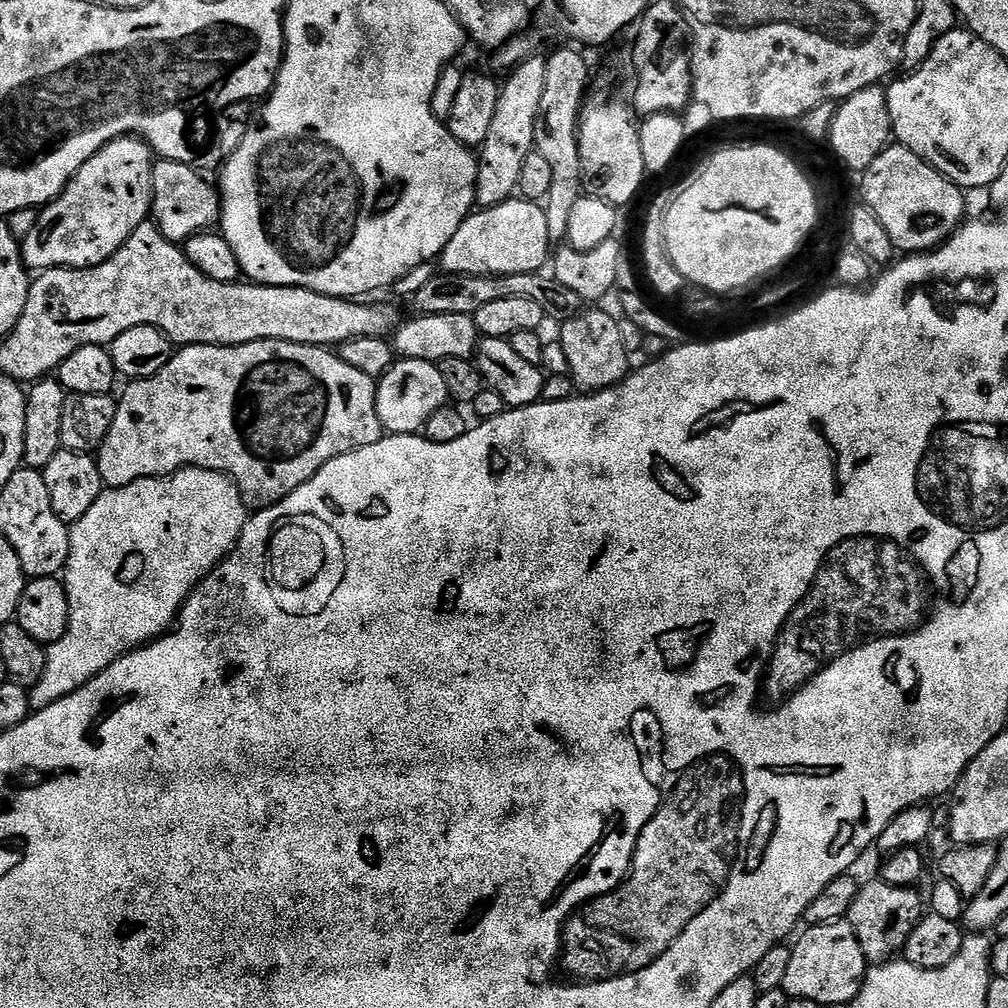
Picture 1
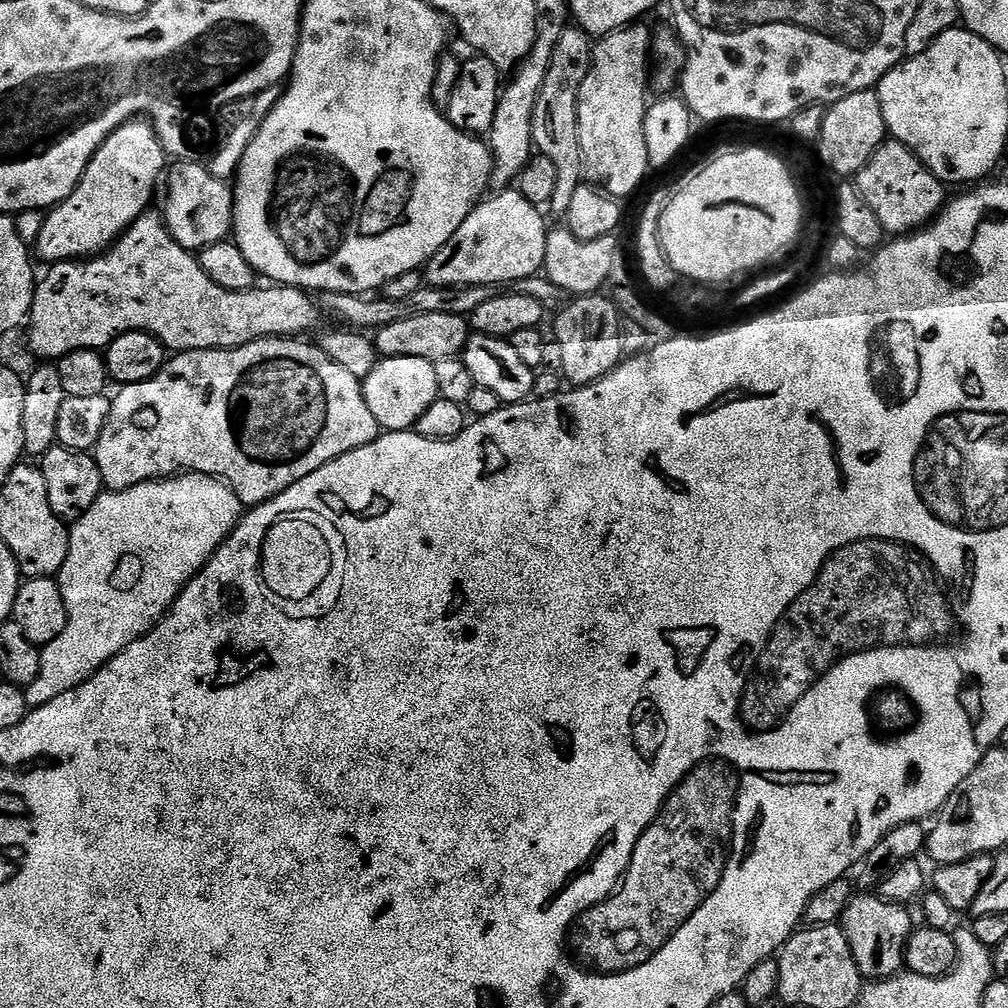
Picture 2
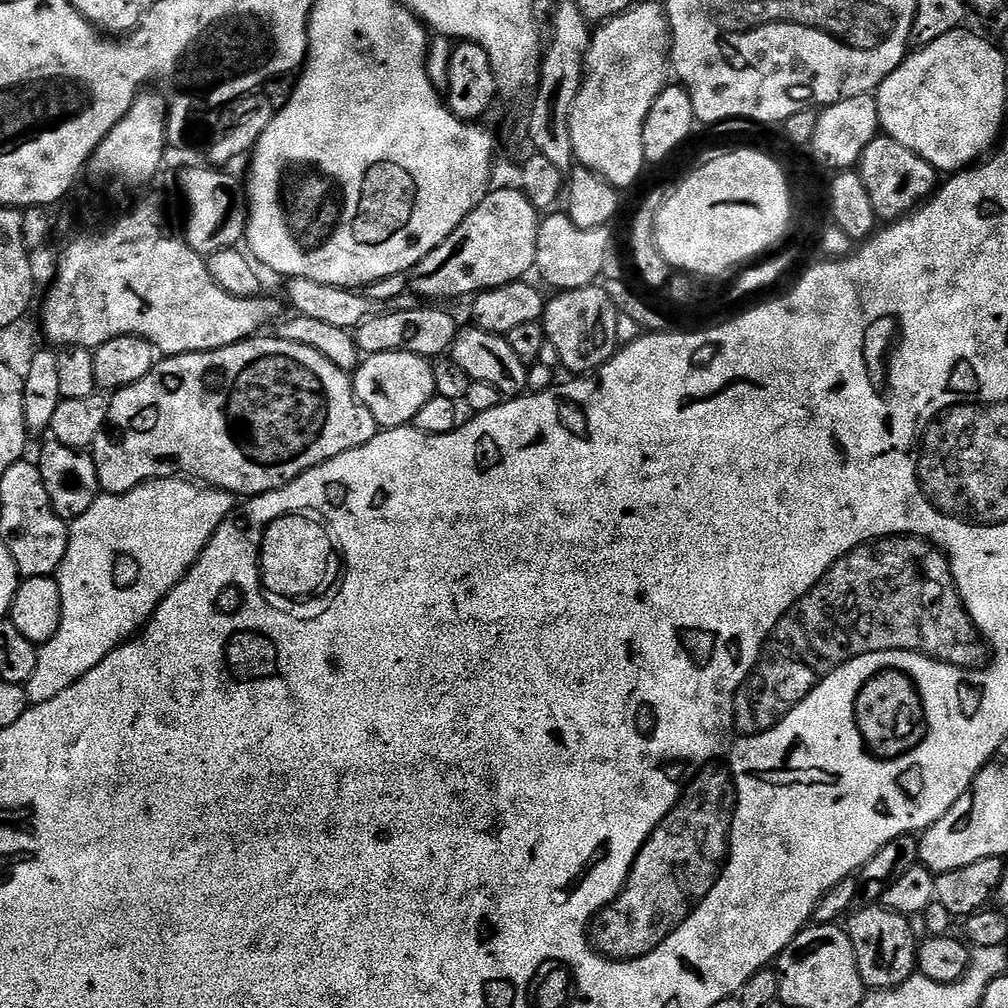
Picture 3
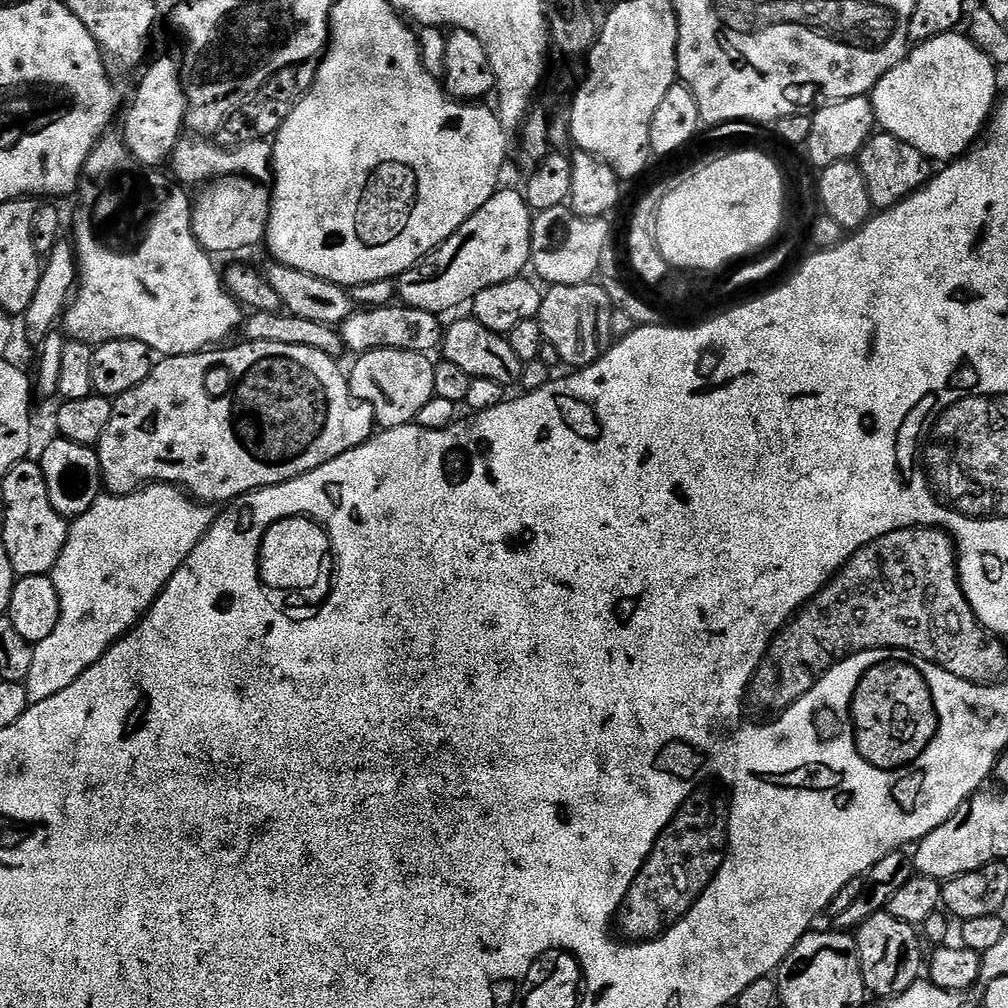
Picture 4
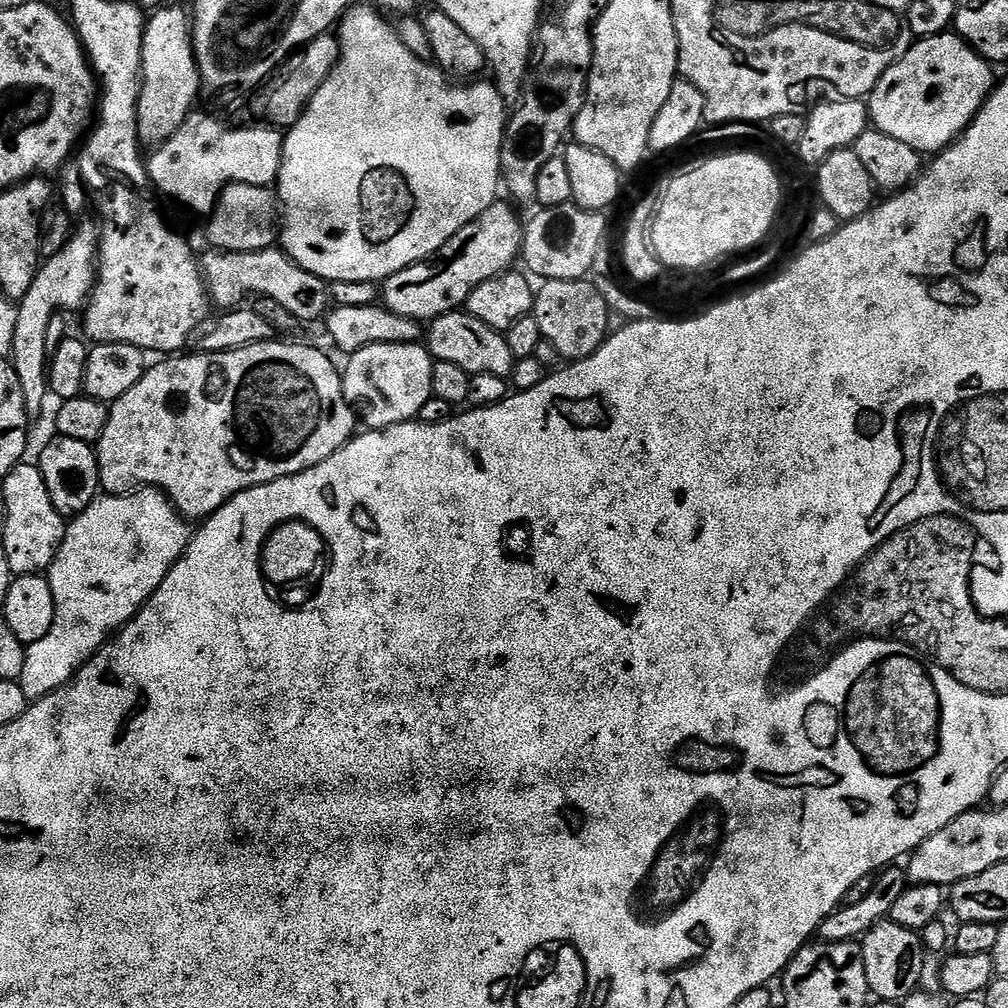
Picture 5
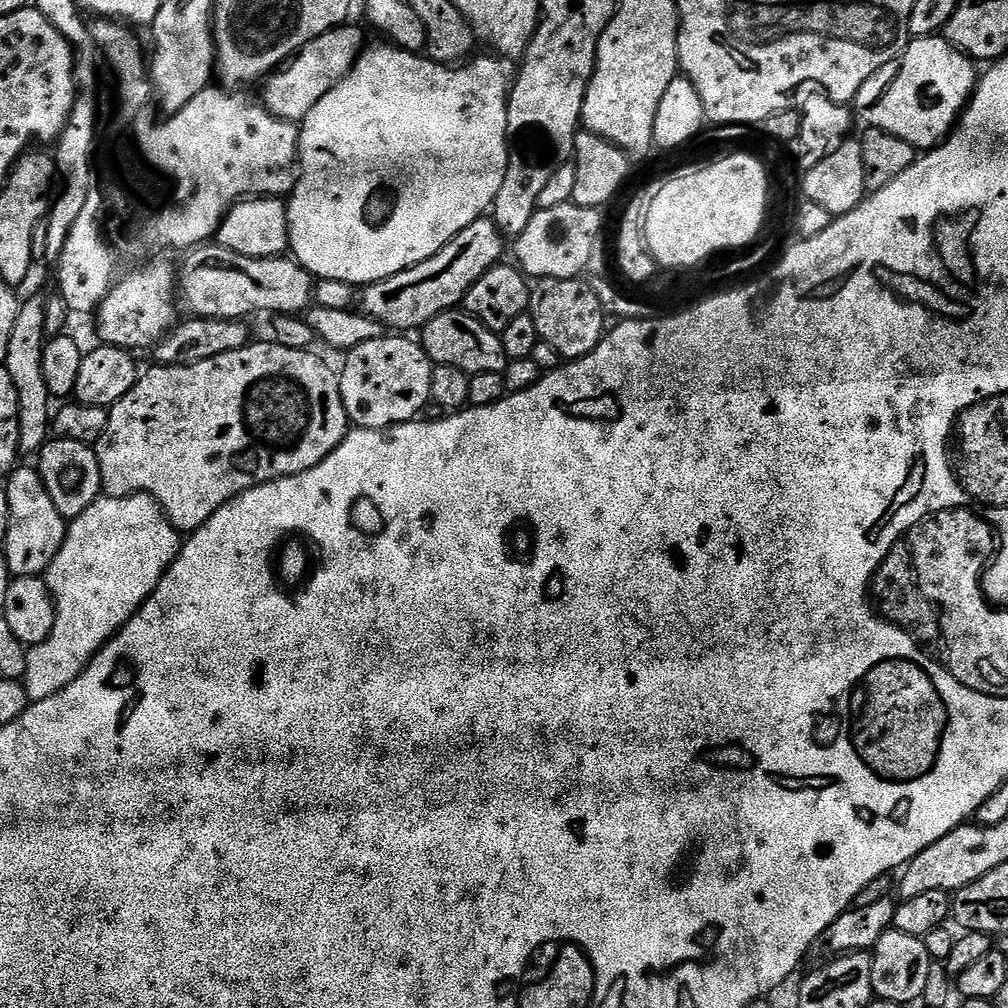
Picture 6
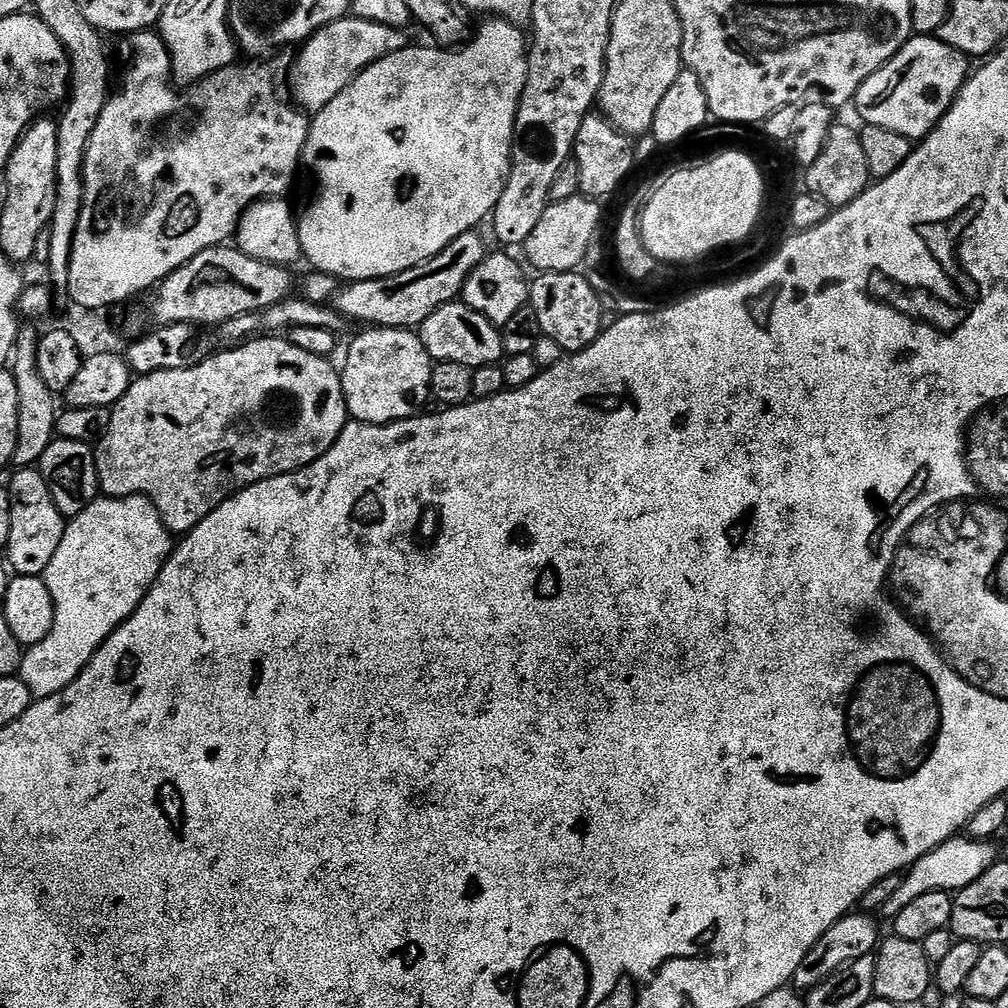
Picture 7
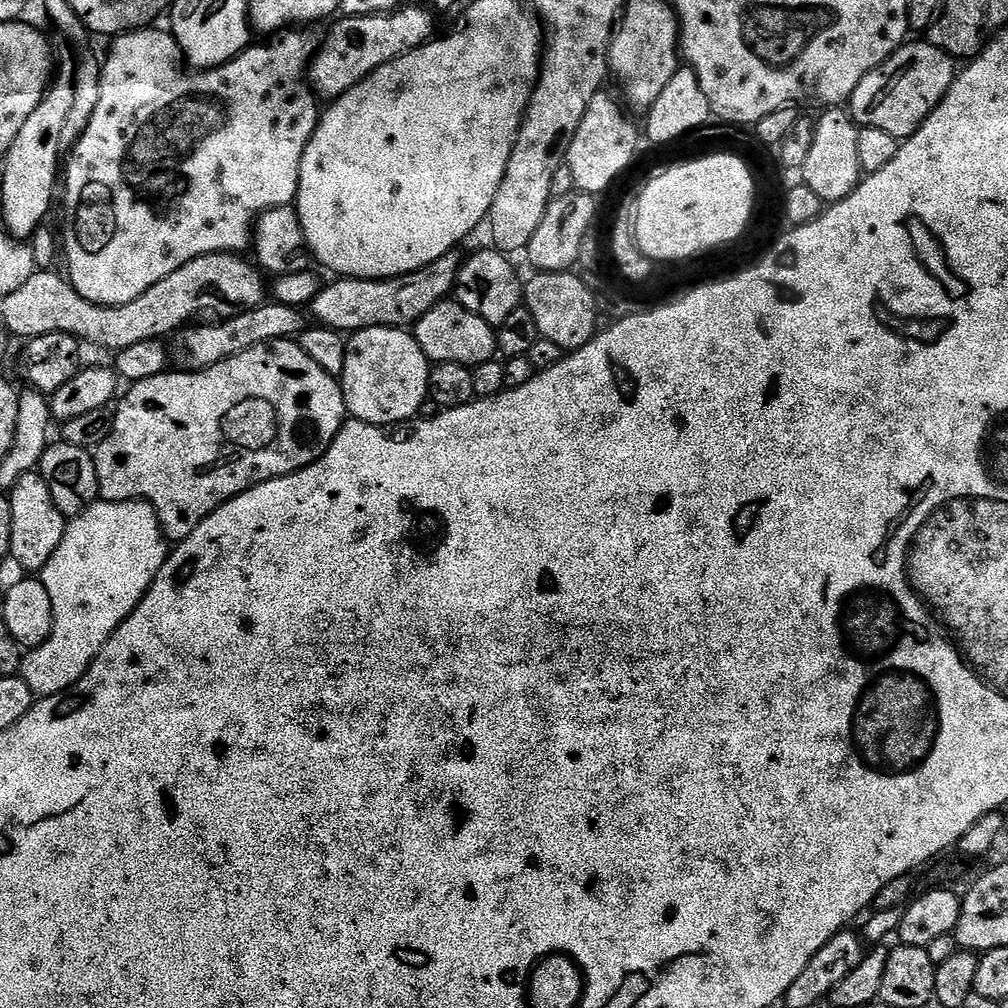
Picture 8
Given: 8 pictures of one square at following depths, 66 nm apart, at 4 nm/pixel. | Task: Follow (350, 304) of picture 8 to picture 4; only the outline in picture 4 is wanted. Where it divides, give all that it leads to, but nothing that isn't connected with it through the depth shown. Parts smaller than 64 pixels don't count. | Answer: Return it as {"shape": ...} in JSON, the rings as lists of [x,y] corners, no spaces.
{"shape":[[[507,187],[503,190],[495,192],[495,194],[490,198],[490,202],[486,202],[486,206],[482,206],[482,210],[475,212],[473,216],[471,216],[470,219],[467,220],[466,223],[464,223],[464,225],[460,227],[449,240],[447,240],[446,243],[441,244],[435,252],[431,252],[431,254],[425,256],[424,259],[416,265],[416,267],[411,268],[408,272],[403,272],[402,275],[398,277],[398,296],[399,299],[407,305],[407,307],[421,308],[427,312],[445,314],[444,312],[450,311],[451,308],[460,308],[463,304],[465,307],[465,305],[471,302],[479,292],[486,290],[486,286],[498,286],[498,282],[510,282],[511,280],[517,279],[517,277],[523,273],[520,271],[522,271],[523,268],[527,269],[529,267],[532,258],[532,222],[534,219],[534,213],[532,209],[529,208],[527,202],[525,202],[523,195],[521,195],[517,189],[515,192],[512,188],[506,188]]]}

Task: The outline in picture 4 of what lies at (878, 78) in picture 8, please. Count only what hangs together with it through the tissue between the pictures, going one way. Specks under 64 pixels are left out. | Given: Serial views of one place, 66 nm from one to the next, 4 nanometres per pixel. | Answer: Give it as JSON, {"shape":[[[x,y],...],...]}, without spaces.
{"shape":[[[957,30],[938,38],[930,38],[925,44],[917,44],[905,56],[903,62],[886,73],[870,93],[876,111],[877,125],[894,138],[914,146],[929,161],[951,162],[960,159],[985,135],[998,103],[996,92],[997,65],[972,40],[971,36]]]}

